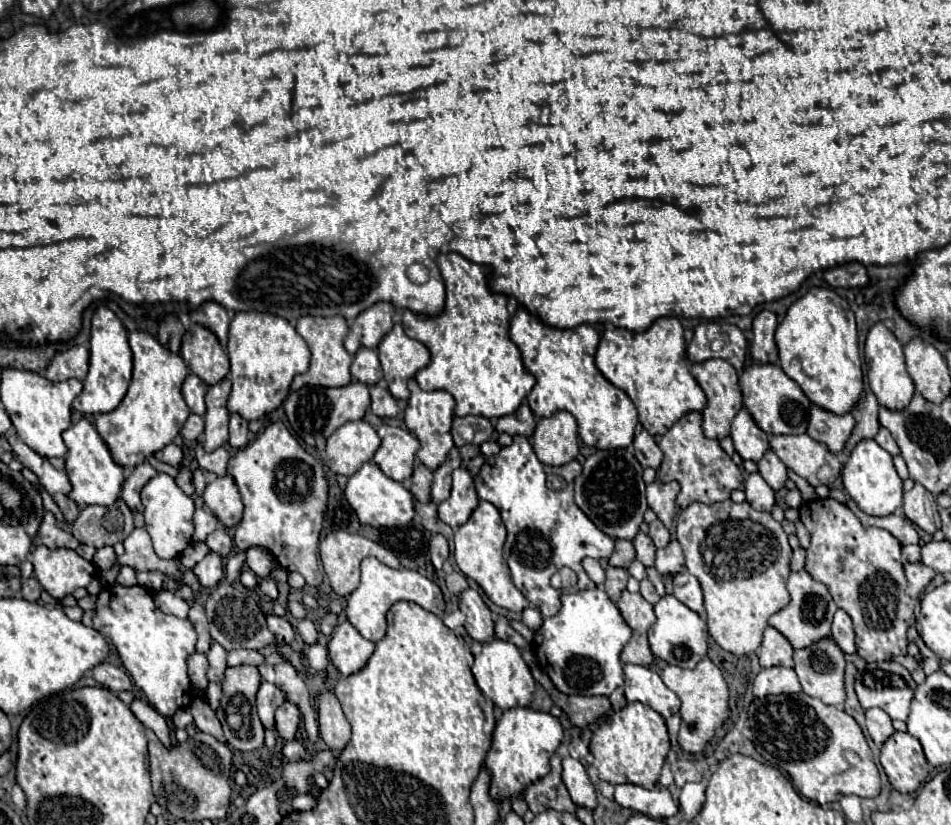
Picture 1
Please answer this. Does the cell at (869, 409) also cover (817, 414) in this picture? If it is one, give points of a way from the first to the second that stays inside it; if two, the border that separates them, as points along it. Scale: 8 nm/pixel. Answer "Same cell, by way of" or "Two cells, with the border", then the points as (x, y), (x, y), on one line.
Two cells, with the border (841, 455), (855, 428), (856, 415)

